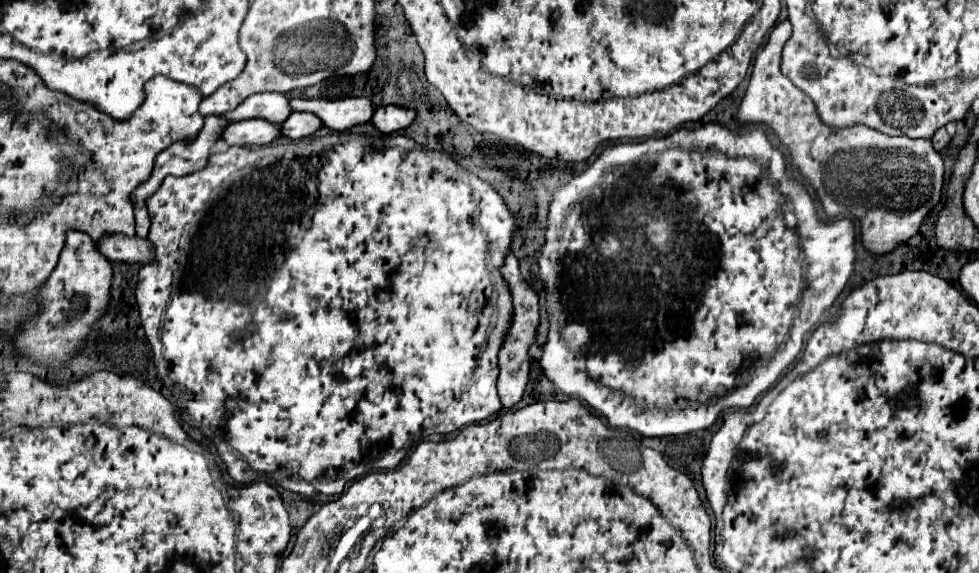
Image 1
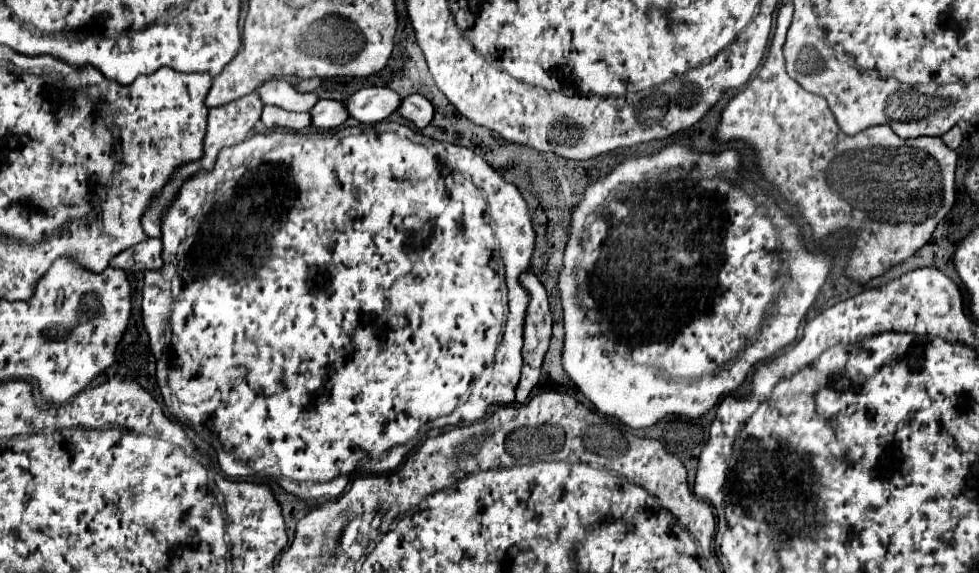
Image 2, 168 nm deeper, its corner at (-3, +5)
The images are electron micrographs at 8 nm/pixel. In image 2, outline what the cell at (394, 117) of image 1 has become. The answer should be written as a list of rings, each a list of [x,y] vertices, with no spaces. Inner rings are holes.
[[[409,95],[401,101],[399,113],[409,119],[411,123],[415,123],[415,127],[423,129],[431,123],[433,119],[433,105],[429,99],[425,99],[423,95]]]

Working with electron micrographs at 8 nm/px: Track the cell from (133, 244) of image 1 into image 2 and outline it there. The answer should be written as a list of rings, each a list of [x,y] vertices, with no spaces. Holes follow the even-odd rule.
[[[147,239],[141,241],[139,245],[125,249],[117,257],[111,259],[111,267],[123,269],[123,271],[151,271],[151,269],[161,269],[163,259],[161,259],[161,249],[163,243],[161,239]]]

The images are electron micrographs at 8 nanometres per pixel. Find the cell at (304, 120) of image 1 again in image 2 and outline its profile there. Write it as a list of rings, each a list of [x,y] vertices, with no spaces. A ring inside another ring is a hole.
[[[321,99],[311,109],[311,117],[313,125],[321,129],[335,129],[349,119],[347,109],[343,109],[343,101],[331,101],[331,99]]]

